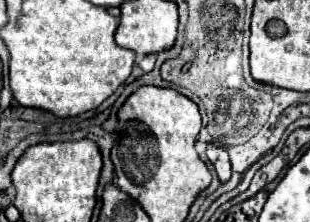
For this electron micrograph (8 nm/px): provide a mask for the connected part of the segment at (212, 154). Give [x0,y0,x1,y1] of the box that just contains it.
[206,143,230,181]

